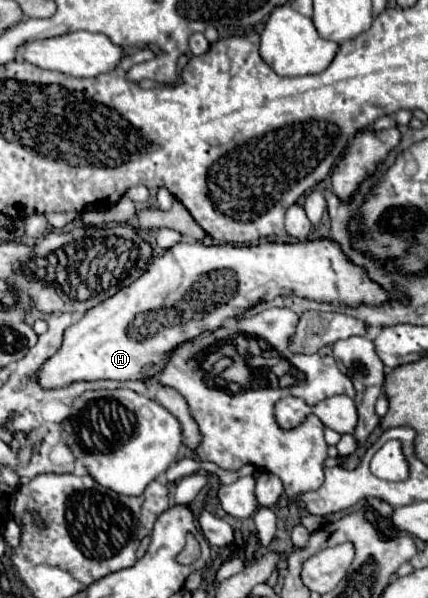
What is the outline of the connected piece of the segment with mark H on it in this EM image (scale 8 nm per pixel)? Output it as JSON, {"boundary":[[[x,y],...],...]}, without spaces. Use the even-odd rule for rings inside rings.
{"boundary":[[[309,240],[309,242],[295,242],[295,244],[261,242],[261,244],[257,244],[257,246],[231,246],[231,244],[205,246],[205,244],[201,244],[201,242],[193,242],[193,244],[189,244],[189,242],[177,242],[177,244],[175,244],[173,248],[169,248],[163,256],[155,256],[155,258],[149,262],[149,268],[147,268],[133,284],[117,290],[109,300],[105,300],[105,302],[101,302],[99,306],[87,310],[85,316],[83,316],[83,320],[77,322],[77,324],[73,324],[73,326],[69,328],[69,332],[65,334],[65,340],[63,340],[63,346],[57,350],[57,354],[51,356],[51,358],[43,364],[43,368],[37,372],[37,380],[39,380],[39,384],[41,384],[43,388],[61,388],[61,386],[67,386],[67,384],[77,382],[77,380],[87,380],[87,382],[89,382],[89,380],[141,380],[141,378],[147,378],[147,376],[157,376],[157,374],[163,370],[163,364],[165,364],[165,360],[169,358],[169,354],[171,354],[179,344],[183,344],[183,342],[187,342],[187,340],[193,340],[195,336],[199,336],[199,334],[205,332],[205,330],[217,330],[217,328],[221,328],[221,324],[223,324],[227,318],[235,318],[235,316],[247,312],[249,308],[253,308],[255,304],[263,302],[269,290],[273,290],[273,298],[295,294],[295,296],[301,296],[301,298],[307,298],[307,300],[333,302],[333,304],[335,304],[335,302],[343,302],[343,304],[347,304],[347,306],[357,306],[357,304],[383,304],[385,300],[389,300],[389,294],[387,294],[383,288],[379,288],[375,282],[371,282],[371,280],[367,278],[367,272],[365,272],[363,268],[351,264],[351,262],[345,258],[345,254],[341,252],[341,248],[339,248],[335,242],[331,242],[331,240]],[[207,290],[235,290],[235,294],[233,294],[233,298],[231,298],[227,304],[215,306],[213,310],[207,312]]]}

